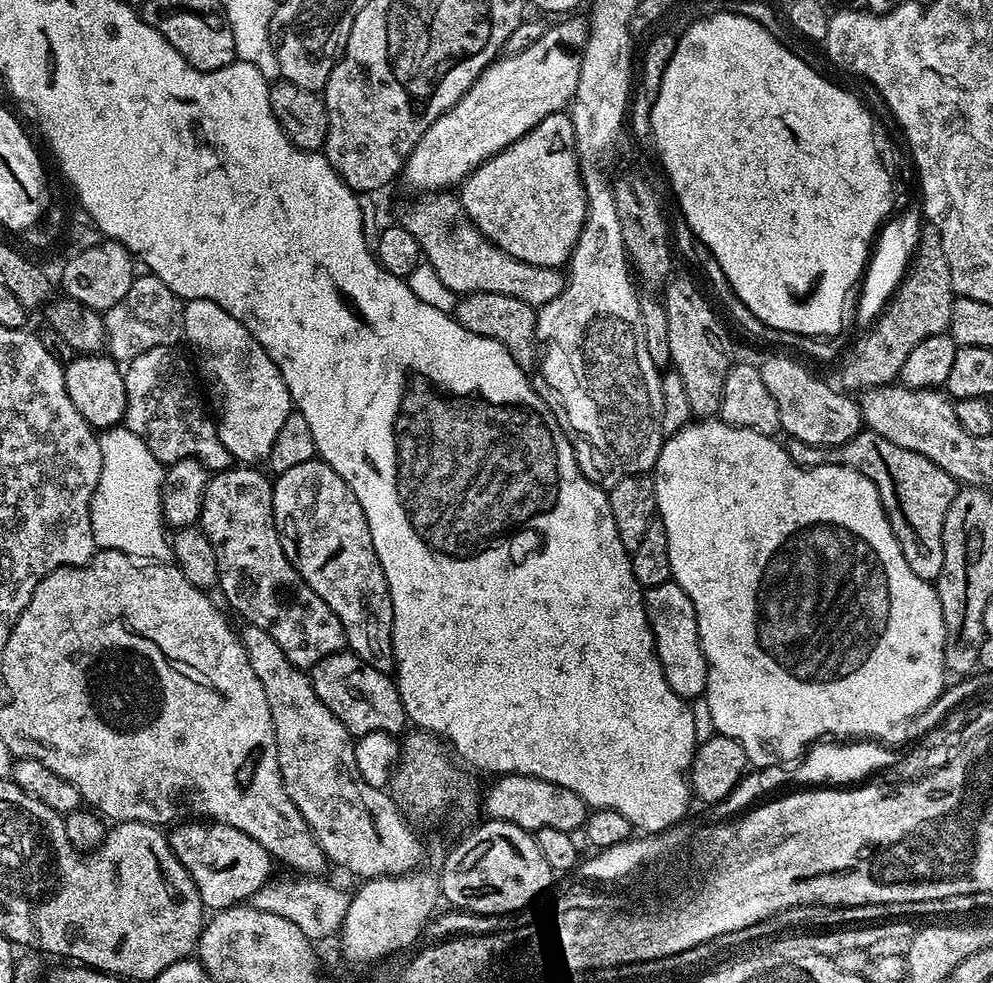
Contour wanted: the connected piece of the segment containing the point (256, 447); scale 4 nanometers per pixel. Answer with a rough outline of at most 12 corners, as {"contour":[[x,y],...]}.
{"contour":[[213,300],[184,340],[216,399],[222,446],[267,461],[294,410],[254,334]]}

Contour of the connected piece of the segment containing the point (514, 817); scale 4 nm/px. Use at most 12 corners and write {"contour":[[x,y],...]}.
{"contour":[[504,774],[482,796],[487,819],[533,834],[572,832],[588,803],[554,782]]}

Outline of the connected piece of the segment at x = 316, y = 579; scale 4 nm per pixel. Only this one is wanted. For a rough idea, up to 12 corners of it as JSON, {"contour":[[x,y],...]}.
{"contour":[[317,458],[272,480],[282,550],[347,647],[396,671],[366,514]]}

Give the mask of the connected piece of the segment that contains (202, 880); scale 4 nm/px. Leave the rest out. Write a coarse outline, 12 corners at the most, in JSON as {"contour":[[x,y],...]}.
{"contour":[[173,827],[205,909],[247,901],[273,857],[236,828]]}

